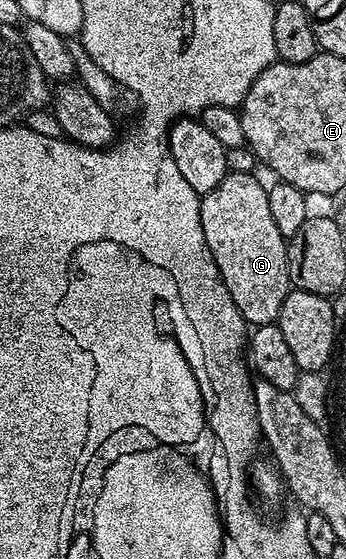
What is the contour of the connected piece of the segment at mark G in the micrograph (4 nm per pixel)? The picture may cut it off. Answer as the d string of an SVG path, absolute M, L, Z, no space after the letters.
M228 172L225 180L221 180L221 184L213 188L213 192L202 195L199 203L201 232L205 232L205 244L209 244L209 252L221 272L225 288L229 288L229 296L233 296L233 304L237 304L243 321L252 327L278 323L281 304L285 304L285 296L292 289L291 277L287 275L288 239L277 232L277 223L269 213L267 186L259 183L255 177L254 173Z

